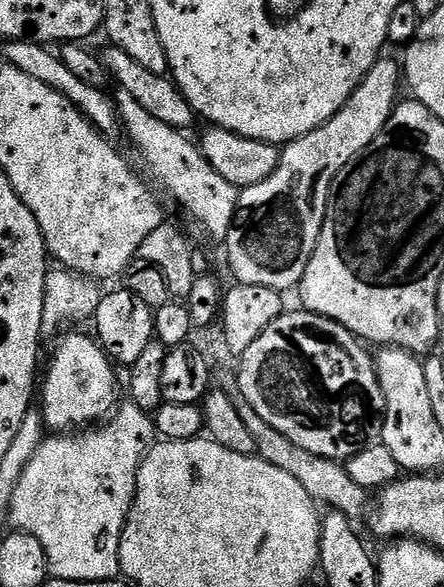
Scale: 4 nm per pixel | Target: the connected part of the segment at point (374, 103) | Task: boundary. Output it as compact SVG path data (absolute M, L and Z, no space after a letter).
M388 55L381 56L380 60L374 63L374 67L370 67L370 71L362 79L354 95L350 95L350 99L338 111L338 115L331 117L322 127L283 146L276 173L270 175L270 179L249 189L240 190L239 208L236 210L236 218L226 242L228 265L239 284L270 287L281 291L295 290L299 286L302 275L310 263L310 255L314 255L318 235L322 235L330 187L338 171L342 171L346 163L350 163L362 150L370 147L370 143L374 143L382 127L386 127L401 96L400 85L402 89L401 62L391 61Z

